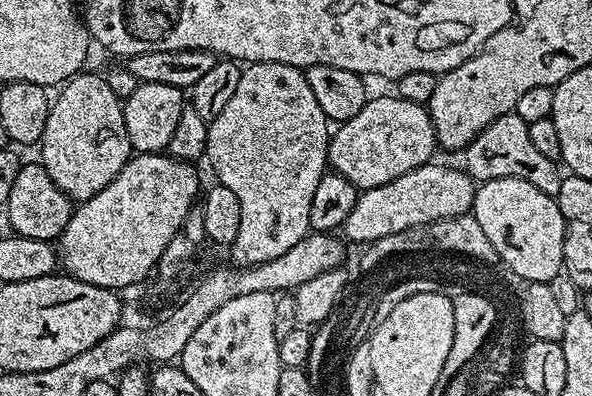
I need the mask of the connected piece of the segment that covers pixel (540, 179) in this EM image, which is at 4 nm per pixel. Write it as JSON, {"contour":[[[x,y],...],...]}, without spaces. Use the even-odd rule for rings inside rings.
{"contour":[[[514,111],[484,126],[484,130],[480,130],[480,134],[476,134],[474,141],[464,150],[464,156],[466,156],[465,171],[470,173],[475,182],[496,178],[520,178],[524,182],[532,182],[536,190],[544,190],[544,194],[549,196],[557,197],[560,190],[563,173],[558,172],[559,165],[544,158],[544,154],[536,150],[536,145],[532,142],[530,125]]]}

